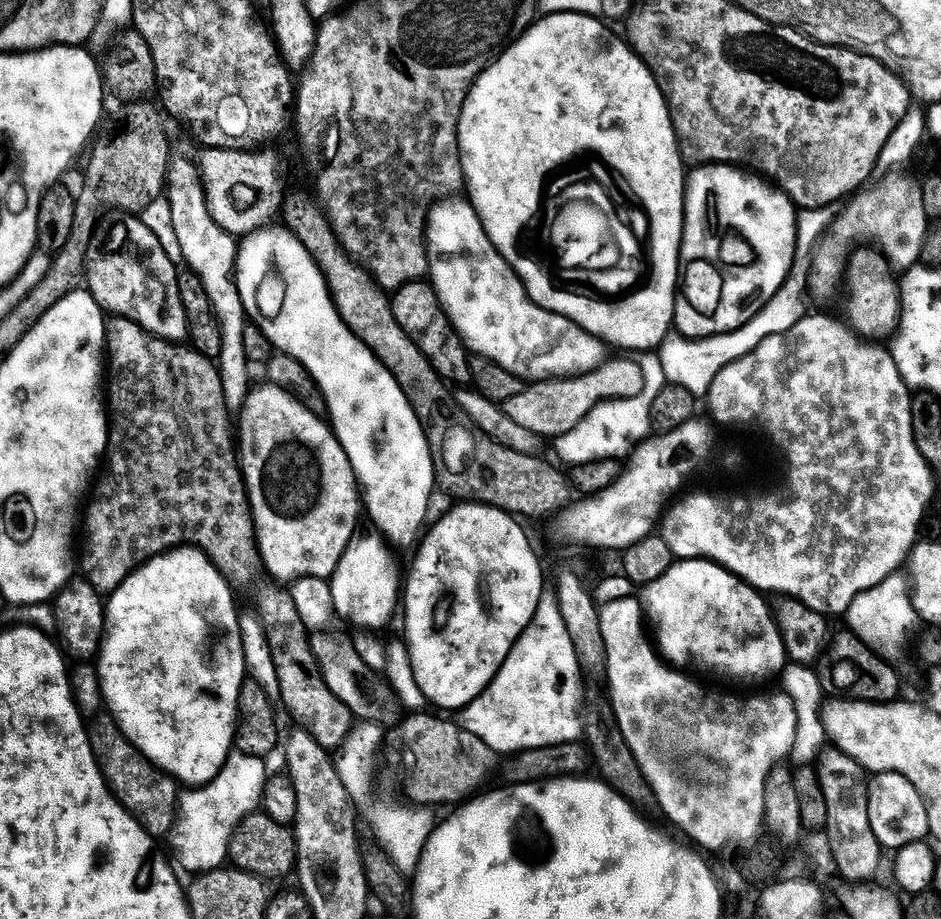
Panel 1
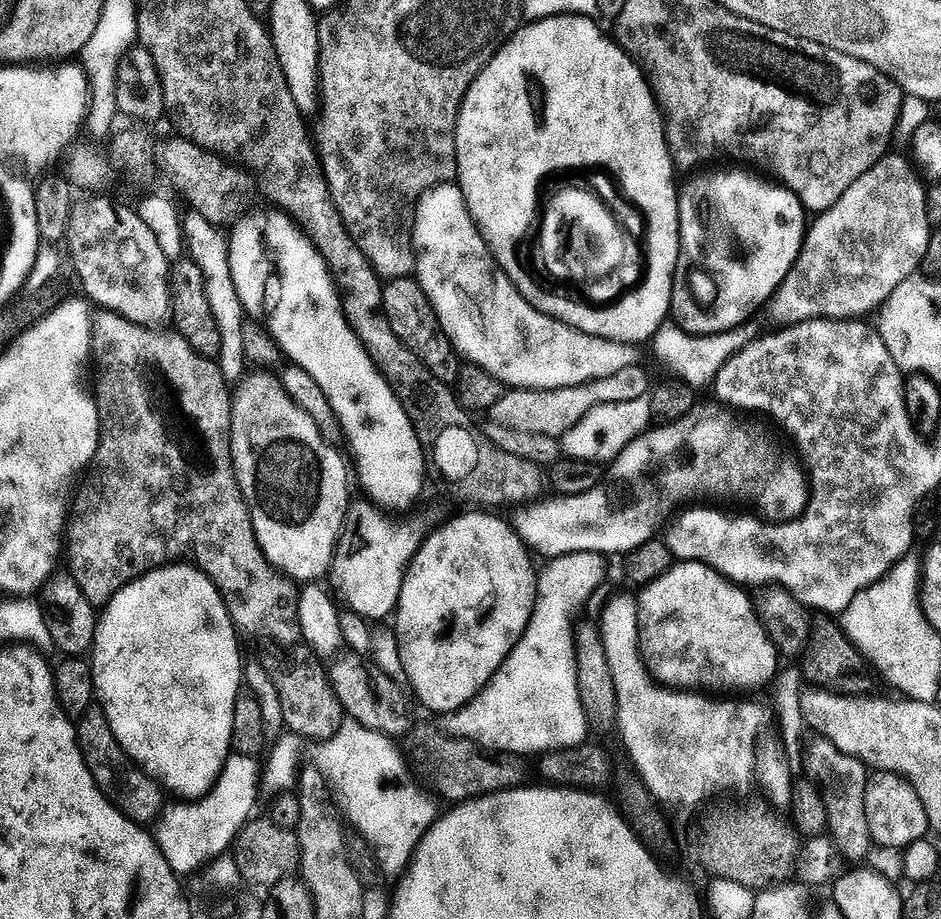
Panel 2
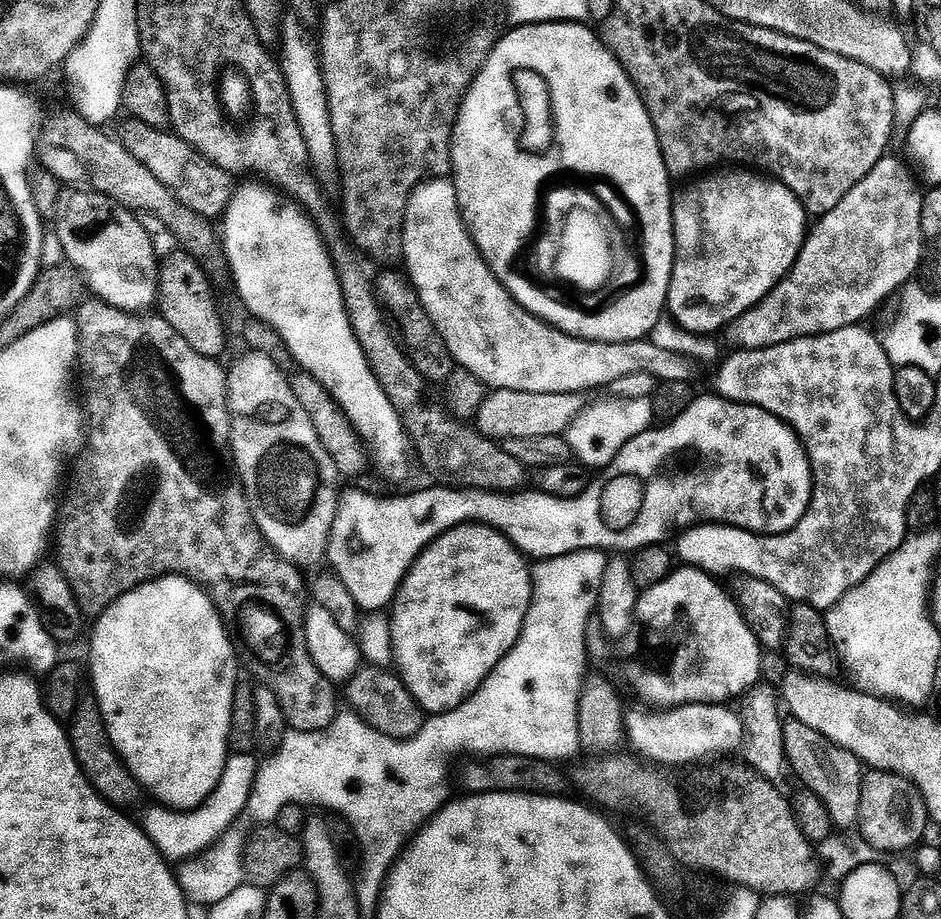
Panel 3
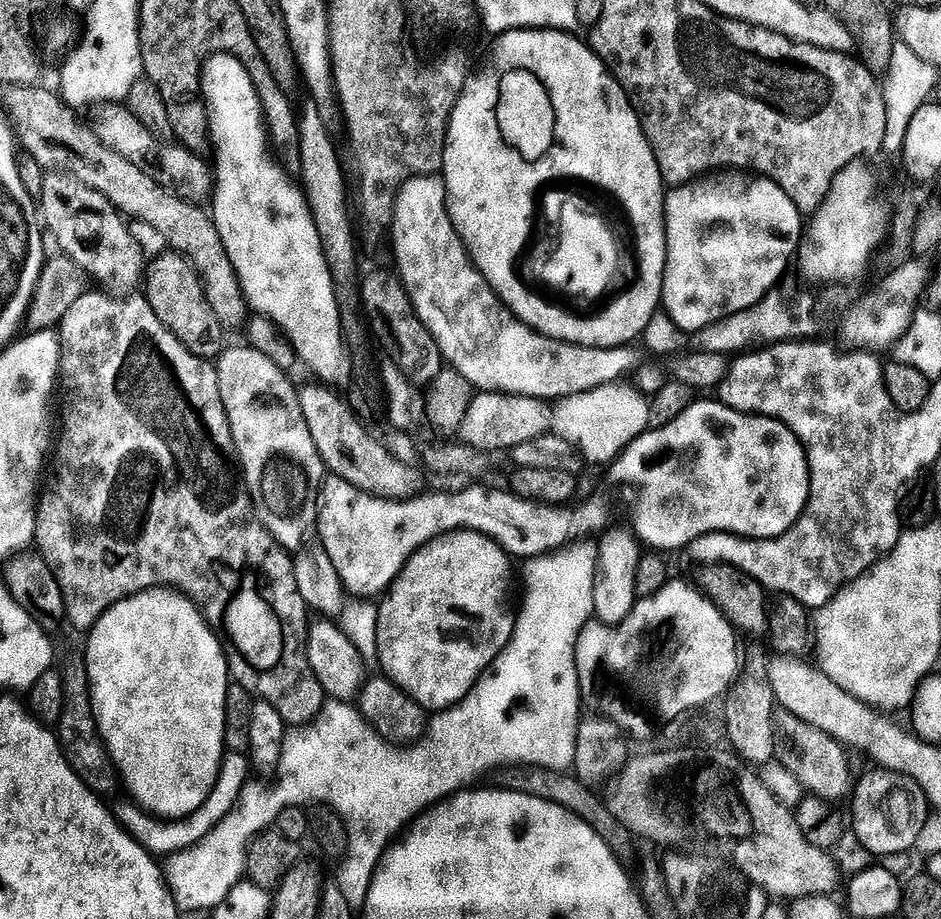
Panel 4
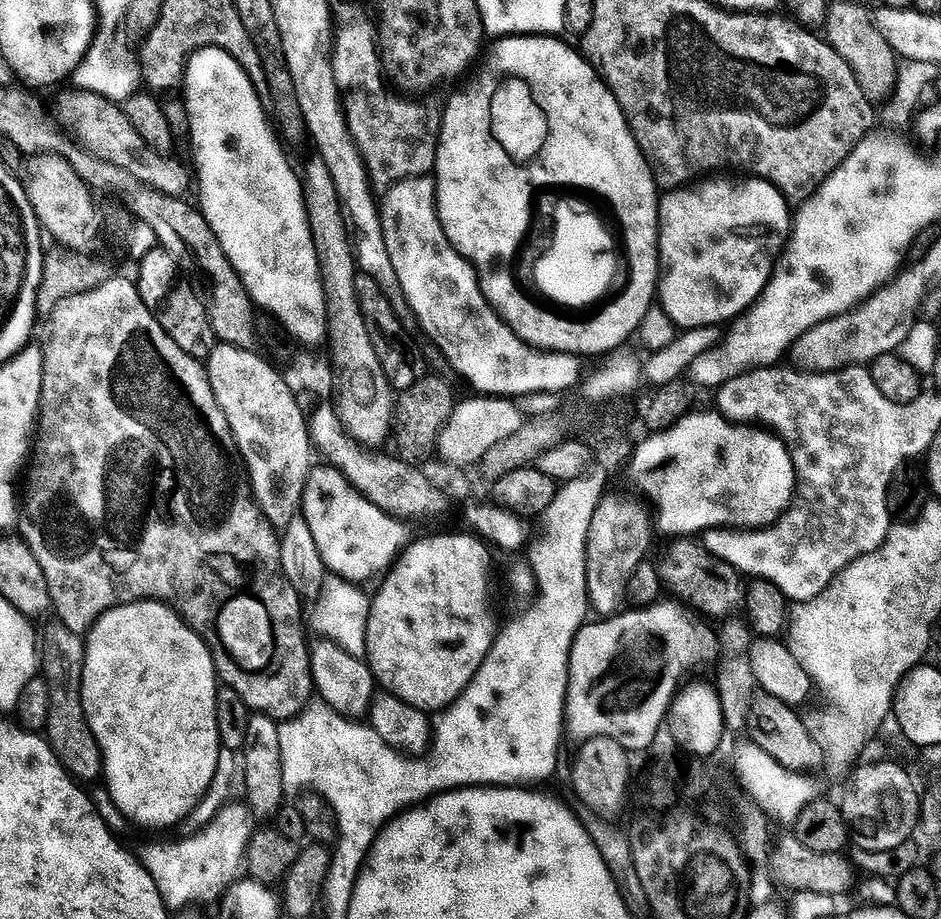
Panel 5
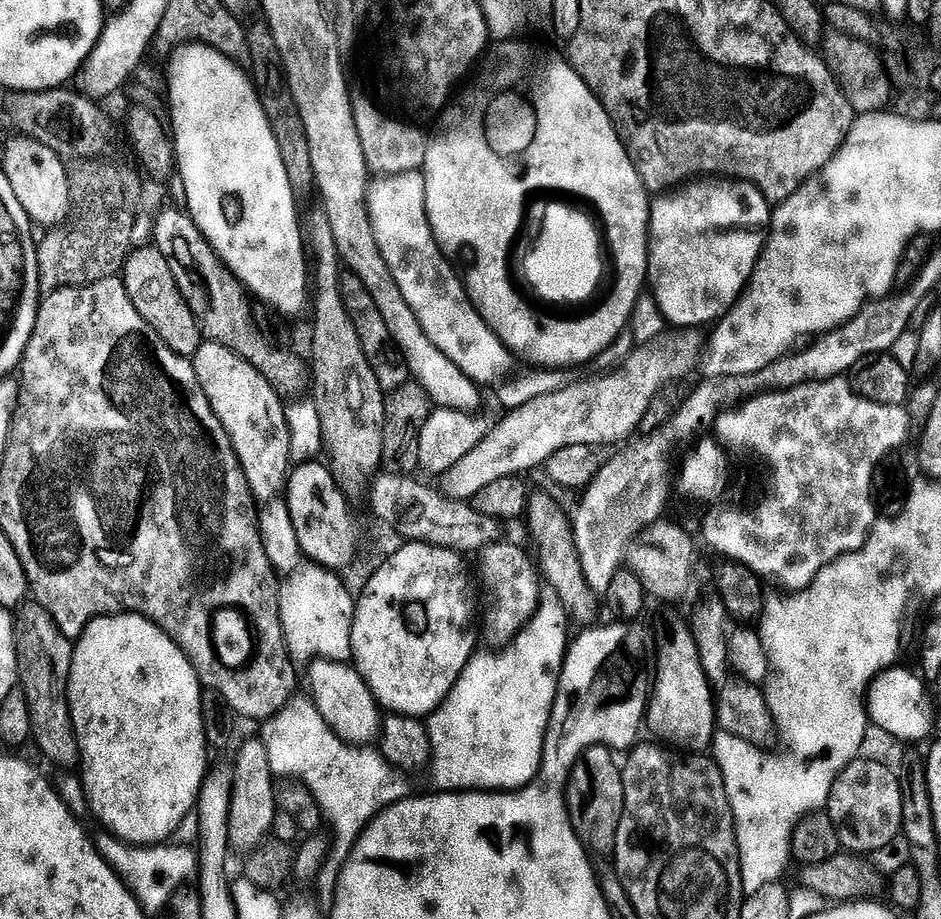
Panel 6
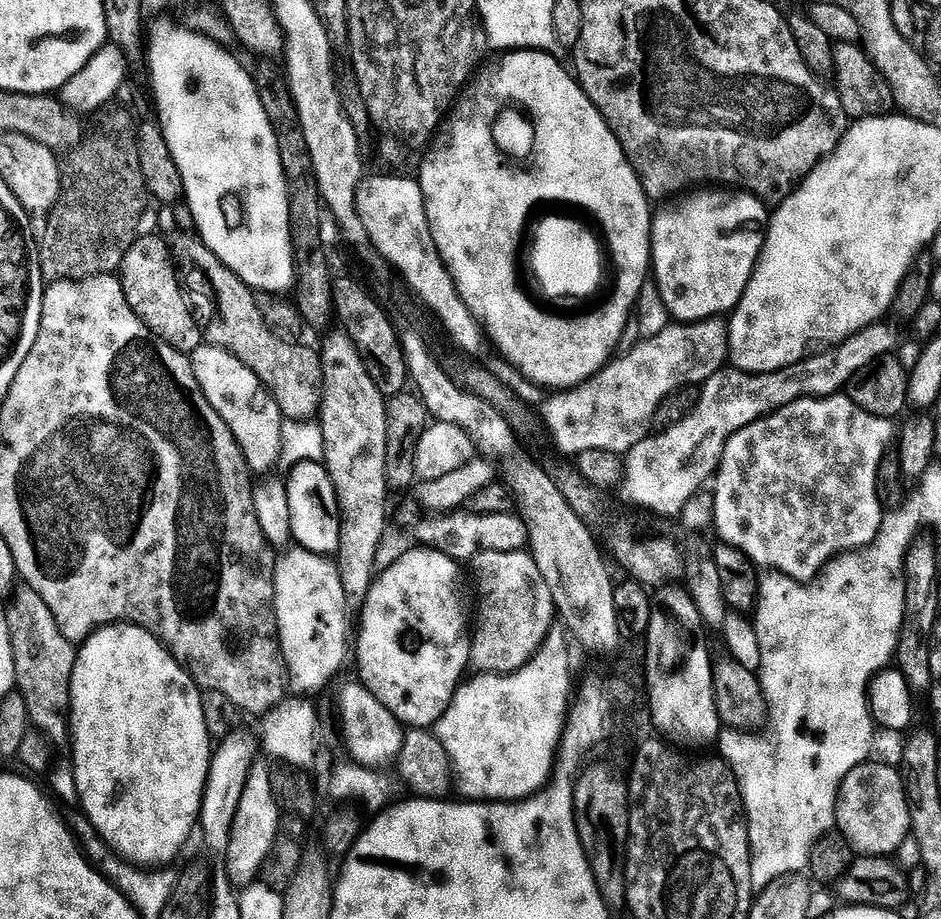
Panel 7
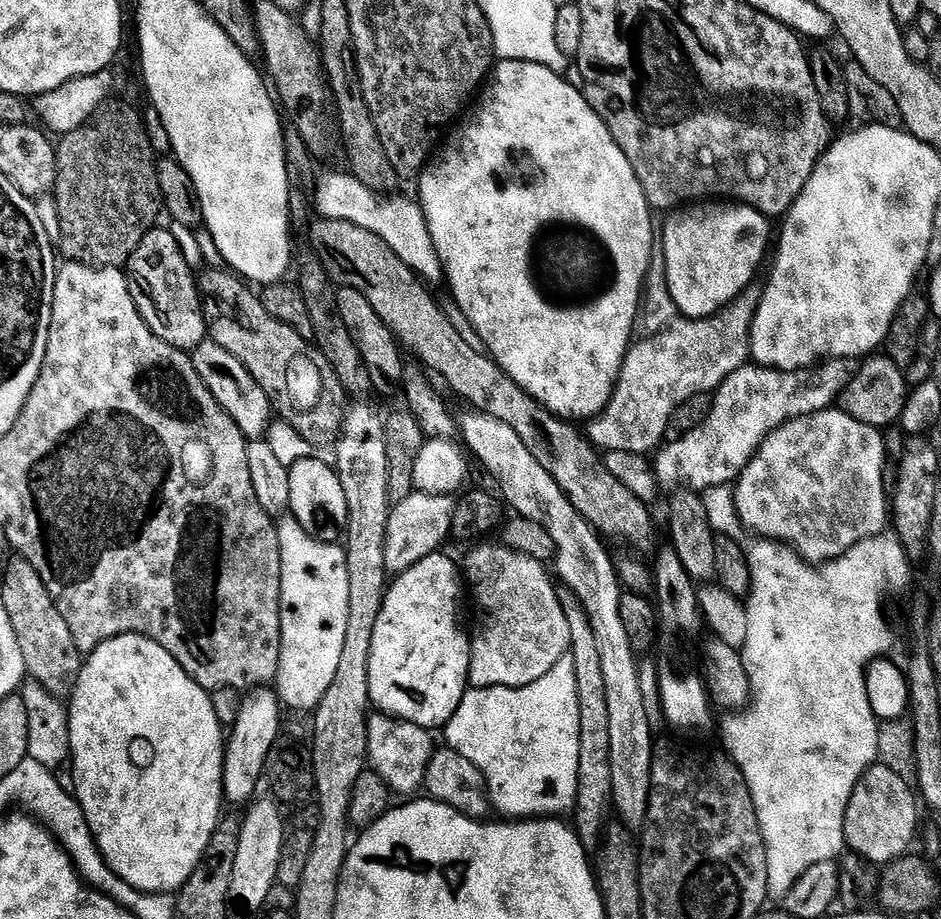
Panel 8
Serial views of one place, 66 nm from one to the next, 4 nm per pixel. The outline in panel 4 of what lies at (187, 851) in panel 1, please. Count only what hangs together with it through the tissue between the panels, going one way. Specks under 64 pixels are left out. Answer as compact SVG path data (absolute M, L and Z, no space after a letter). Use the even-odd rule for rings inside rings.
M228 752L224 759L220 761L220 777L216 780L216 785L211 794L202 802L194 814L184 817L183 820L161 820L138 807L135 803L127 799L120 800L114 804L114 815L119 824L134 837L148 853L164 858L187 848L195 846L201 842L212 830L214 830L220 820L226 818L228 812L236 807L241 792L245 791L250 775L250 760L247 755L239 752Z

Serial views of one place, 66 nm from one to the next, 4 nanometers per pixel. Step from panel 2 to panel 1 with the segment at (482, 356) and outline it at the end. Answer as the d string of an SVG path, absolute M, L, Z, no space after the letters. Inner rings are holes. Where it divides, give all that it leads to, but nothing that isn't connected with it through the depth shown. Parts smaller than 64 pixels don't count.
M437 199L428 210L426 276L433 290L438 294L440 305L448 315L448 321L465 345L477 357L498 365L502 370L519 376L525 382L581 376L583 372L593 372L595 368L600 367L606 360L604 341L597 336L591 336L585 328L579 328L570 318L562 314L554 314L535 304L528 297L528 292L524 289L524 284L518 278L516 271L508 265L506 258L502 258L500 251L490 242L471 200L443 199Z

